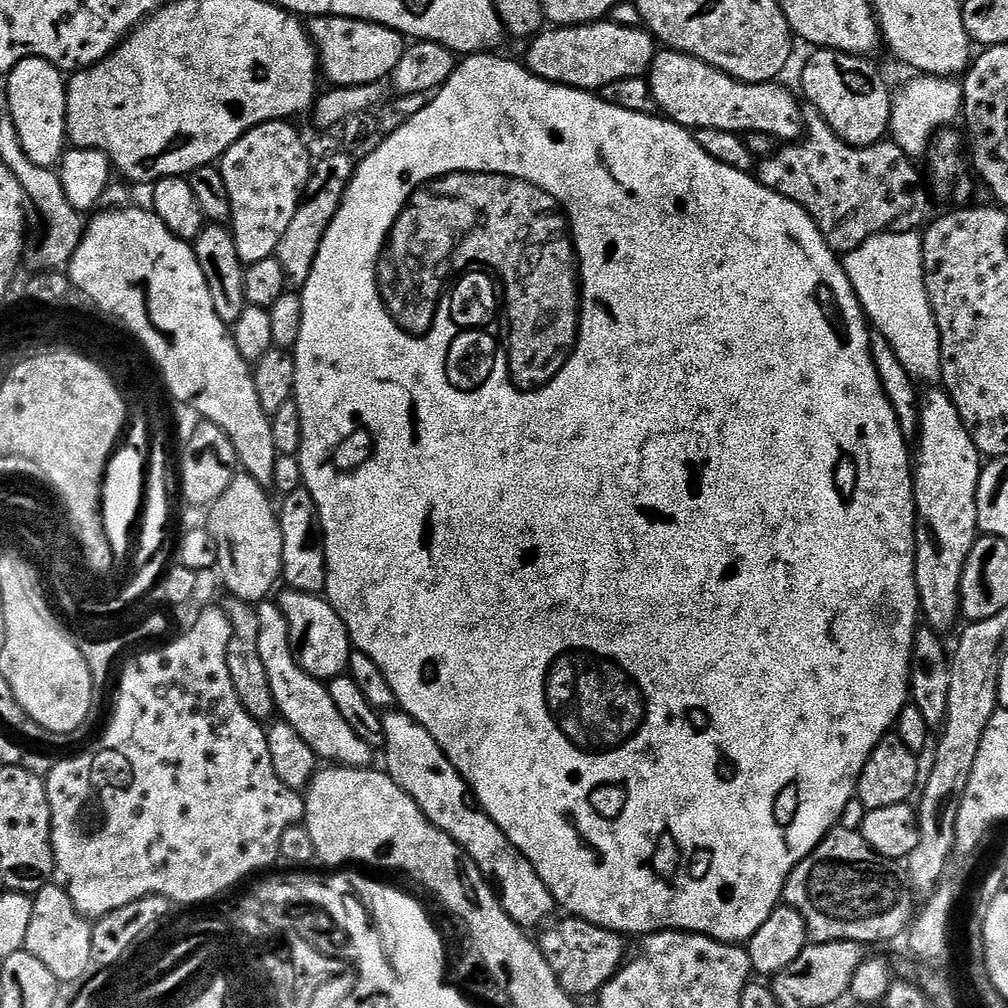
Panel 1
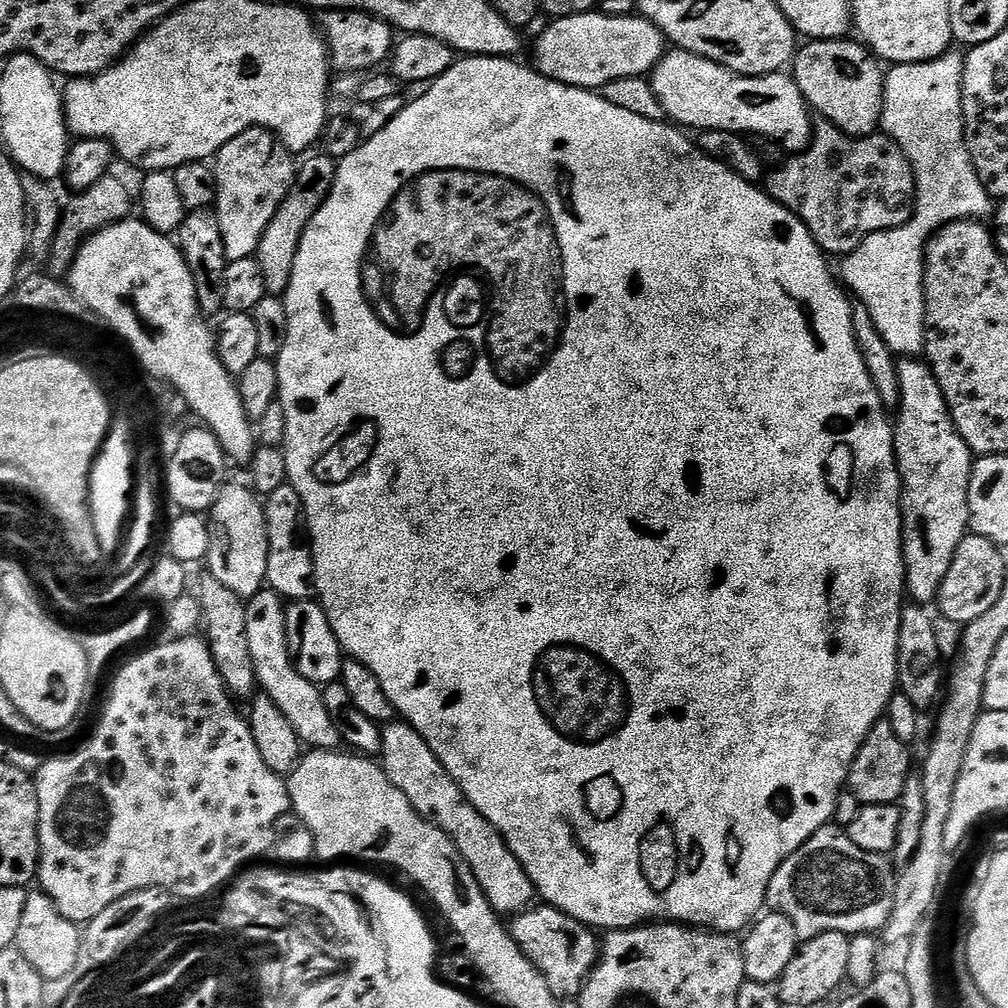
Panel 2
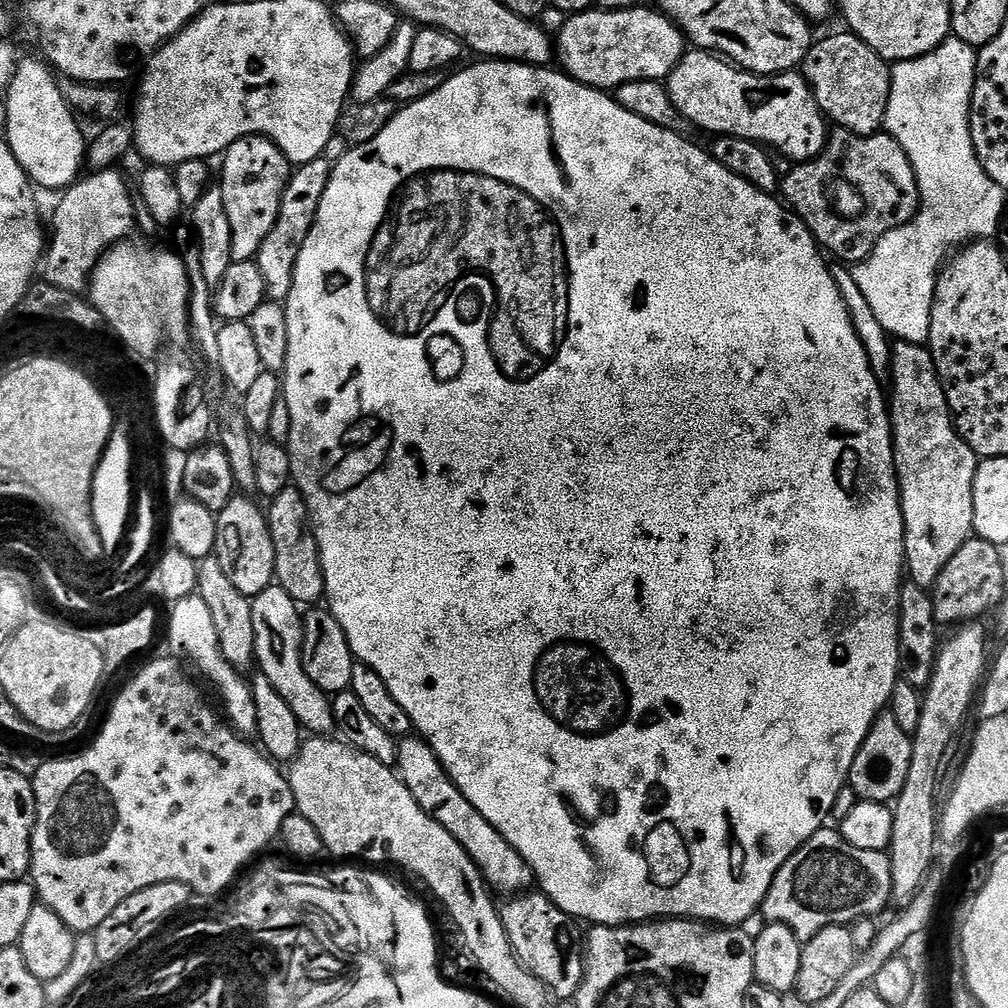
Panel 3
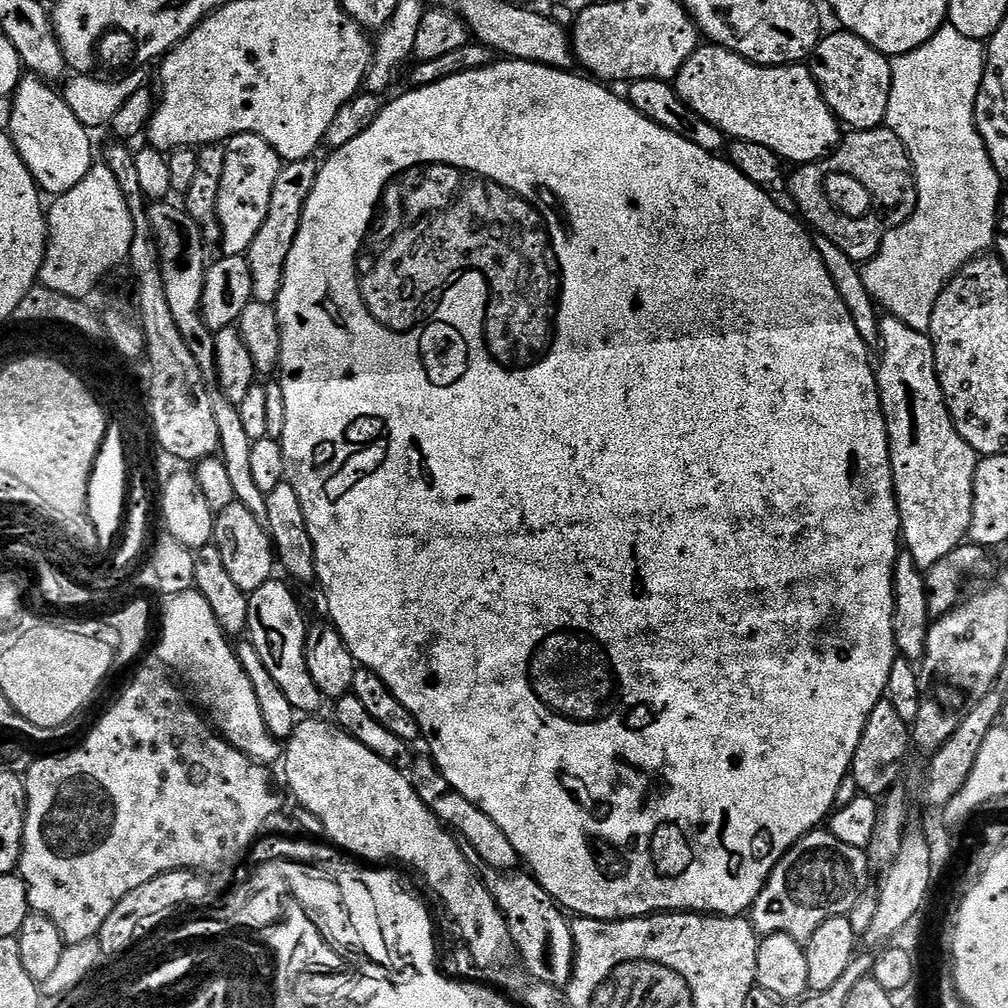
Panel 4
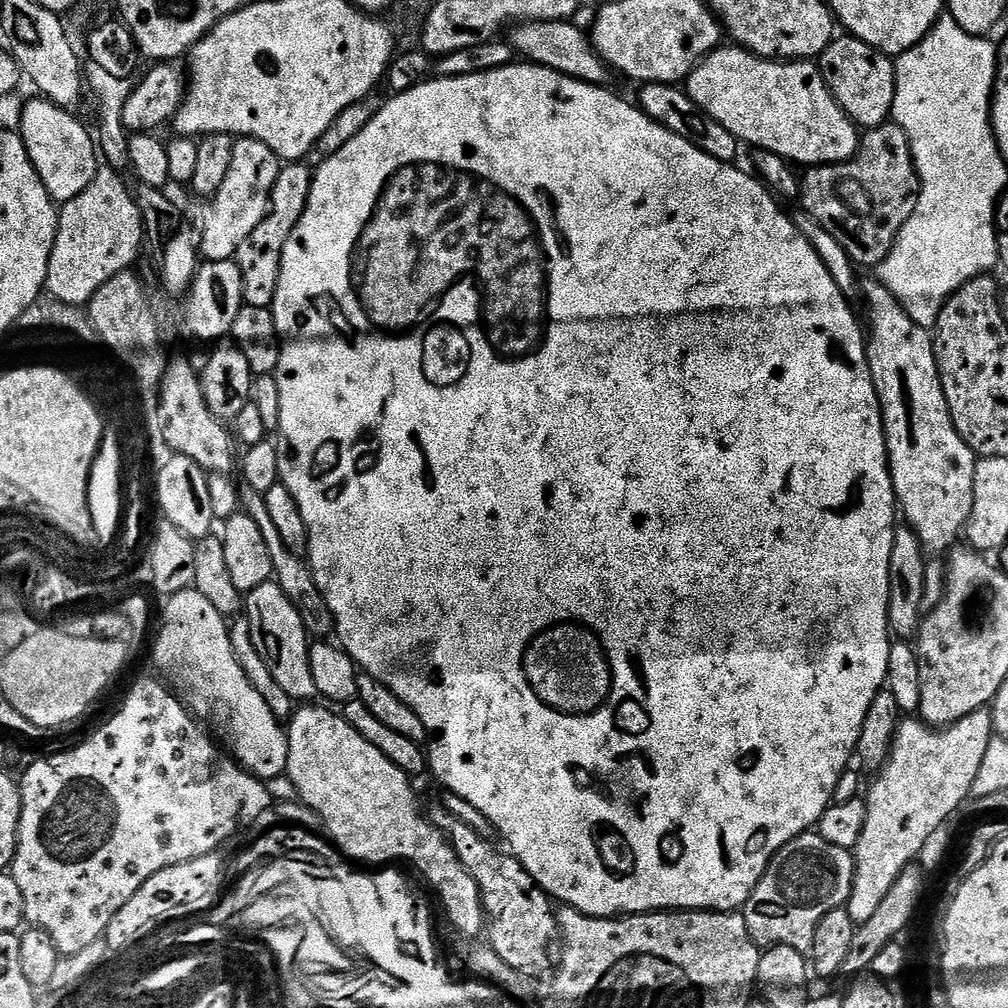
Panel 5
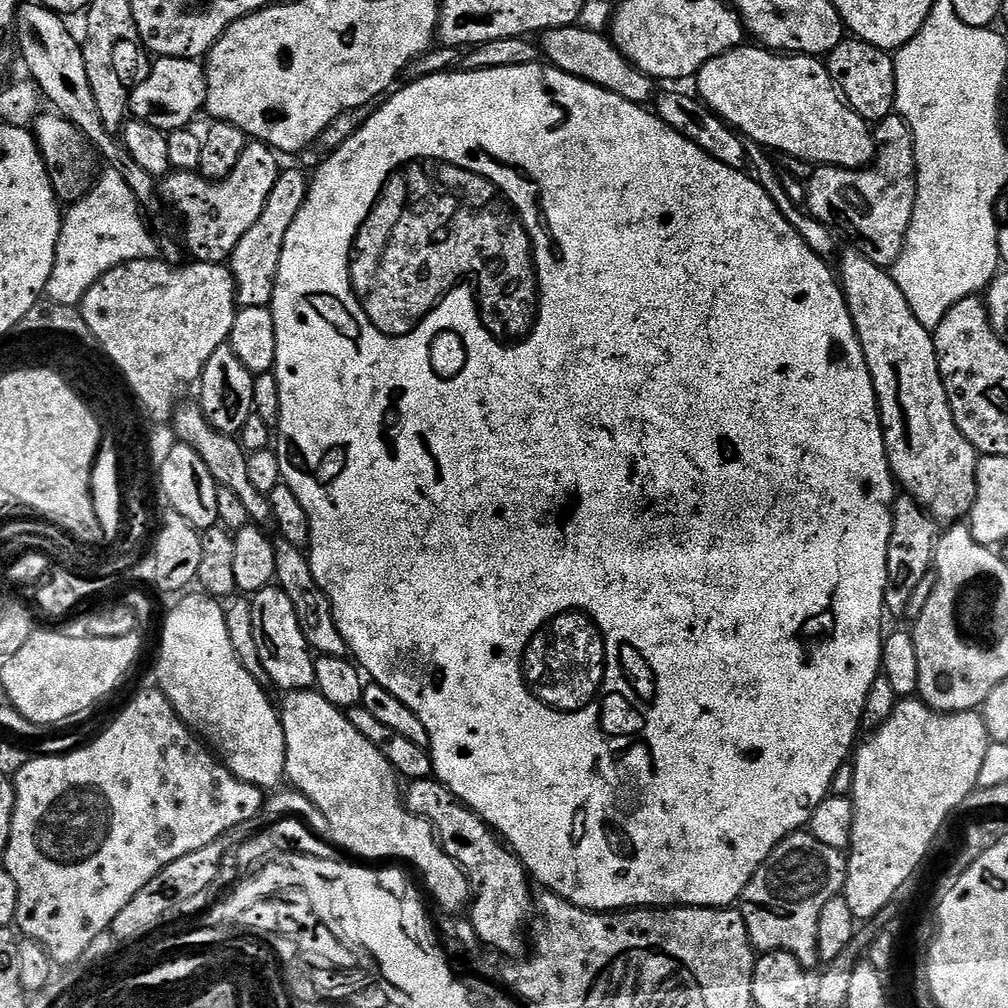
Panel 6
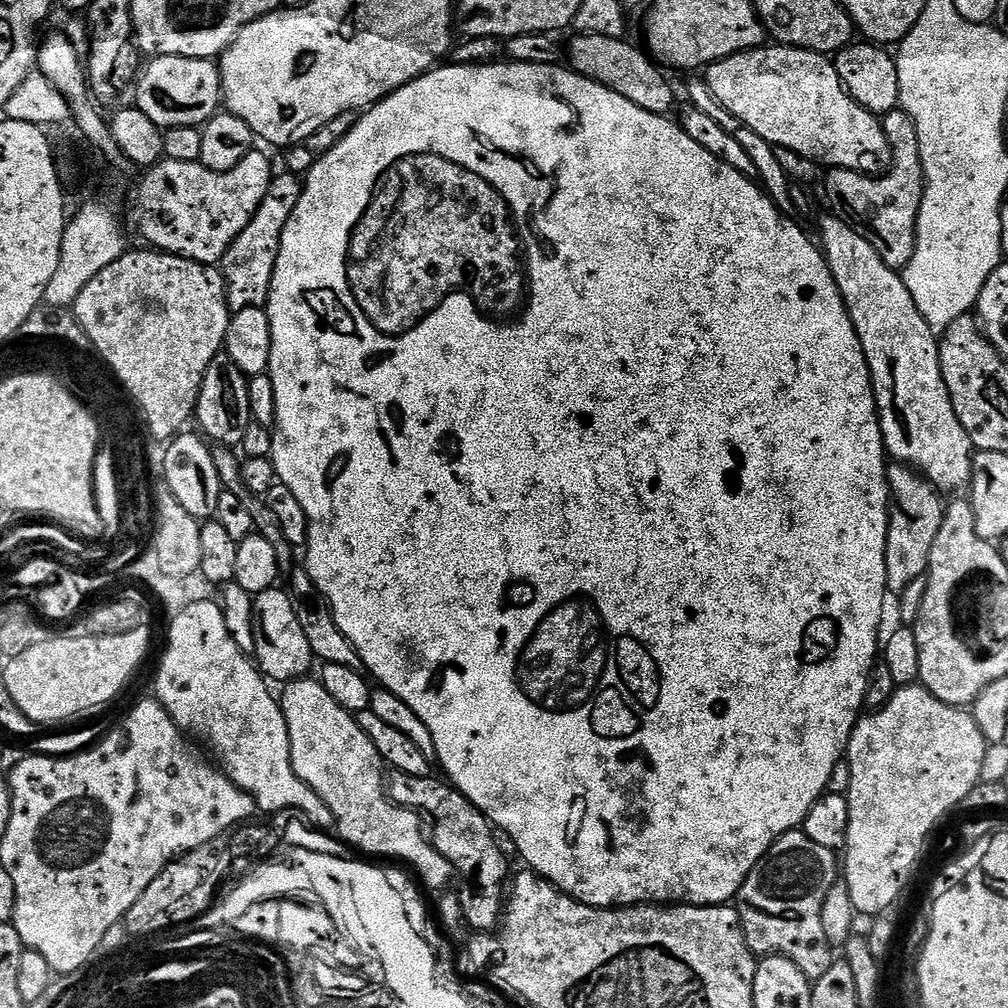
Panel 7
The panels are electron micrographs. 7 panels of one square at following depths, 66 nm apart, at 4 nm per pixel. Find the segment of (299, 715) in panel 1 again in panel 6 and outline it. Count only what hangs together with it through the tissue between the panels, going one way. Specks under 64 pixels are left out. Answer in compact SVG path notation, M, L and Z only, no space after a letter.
M269 586L255 593L251 601L254 610L254 642L258 642L258 658L266 670L268 680L284 688L285 693L311 689L316 683L314 652L299 629L298 614L290 598L281 588Z

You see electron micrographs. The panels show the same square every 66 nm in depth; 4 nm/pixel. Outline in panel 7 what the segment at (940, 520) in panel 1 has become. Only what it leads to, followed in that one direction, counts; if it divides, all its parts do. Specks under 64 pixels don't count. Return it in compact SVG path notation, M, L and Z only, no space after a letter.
M824 214L820 220L820 240L824 259L830 266L830 274L842 294L866 354L872 375L872 393L876 395L876 413L880 415L880 433L884 436L885 453L893 461L916 469L941 494L956 492L959 488L967 489L972 483L974 455L970 434L962 430L962 422L958 422L958 414L954 414L952 399L942 378L937 333L932 332L926 318L918 314L918 306L914 306L914 298L910 298L910 290L906 290L903 275L897 269L886 266L878 250L874 250L874 246L870 246L870 242L866 242L860 232L839 216Z

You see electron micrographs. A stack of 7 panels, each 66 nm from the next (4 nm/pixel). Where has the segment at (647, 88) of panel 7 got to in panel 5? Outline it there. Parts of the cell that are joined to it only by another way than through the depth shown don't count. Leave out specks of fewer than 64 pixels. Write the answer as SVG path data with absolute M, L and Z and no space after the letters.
M528 20L511 29L510 43L512 49L525 61L541 64L563 76L581 80L587 84L607 85L610 69L603 58L596 53L589 33L567 20Z

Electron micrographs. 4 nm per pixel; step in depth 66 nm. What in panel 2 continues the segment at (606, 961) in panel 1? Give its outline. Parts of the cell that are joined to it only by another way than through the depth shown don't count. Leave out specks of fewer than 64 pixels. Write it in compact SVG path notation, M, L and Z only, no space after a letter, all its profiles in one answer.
M547 902L541 905L541 908L529 906L519 913L513 919L516 921L510 924L510 931L522 954L526 954L526 958L530 958L532 965L546 978L546 986L550 986L556 999L567 1002L571 996L572 999L579 997L600 959L602 944L588 925L570 918Z

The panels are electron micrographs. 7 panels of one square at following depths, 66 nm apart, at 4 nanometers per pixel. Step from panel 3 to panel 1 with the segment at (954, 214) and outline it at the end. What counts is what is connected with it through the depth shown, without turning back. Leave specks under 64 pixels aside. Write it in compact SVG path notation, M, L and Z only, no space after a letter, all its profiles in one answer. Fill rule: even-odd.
M943 76L915 77L899 93L892 97L892 123L890 125L891 139L907 156L920 158L927 153L933 136L941 129L947 129L952 119L962 112L962 88L955 79ZM919 231L881 232L847 253L842 263L867 323L883 336L908 375L916 382L936 382L940 380L940 335L924 289L923 249Z

